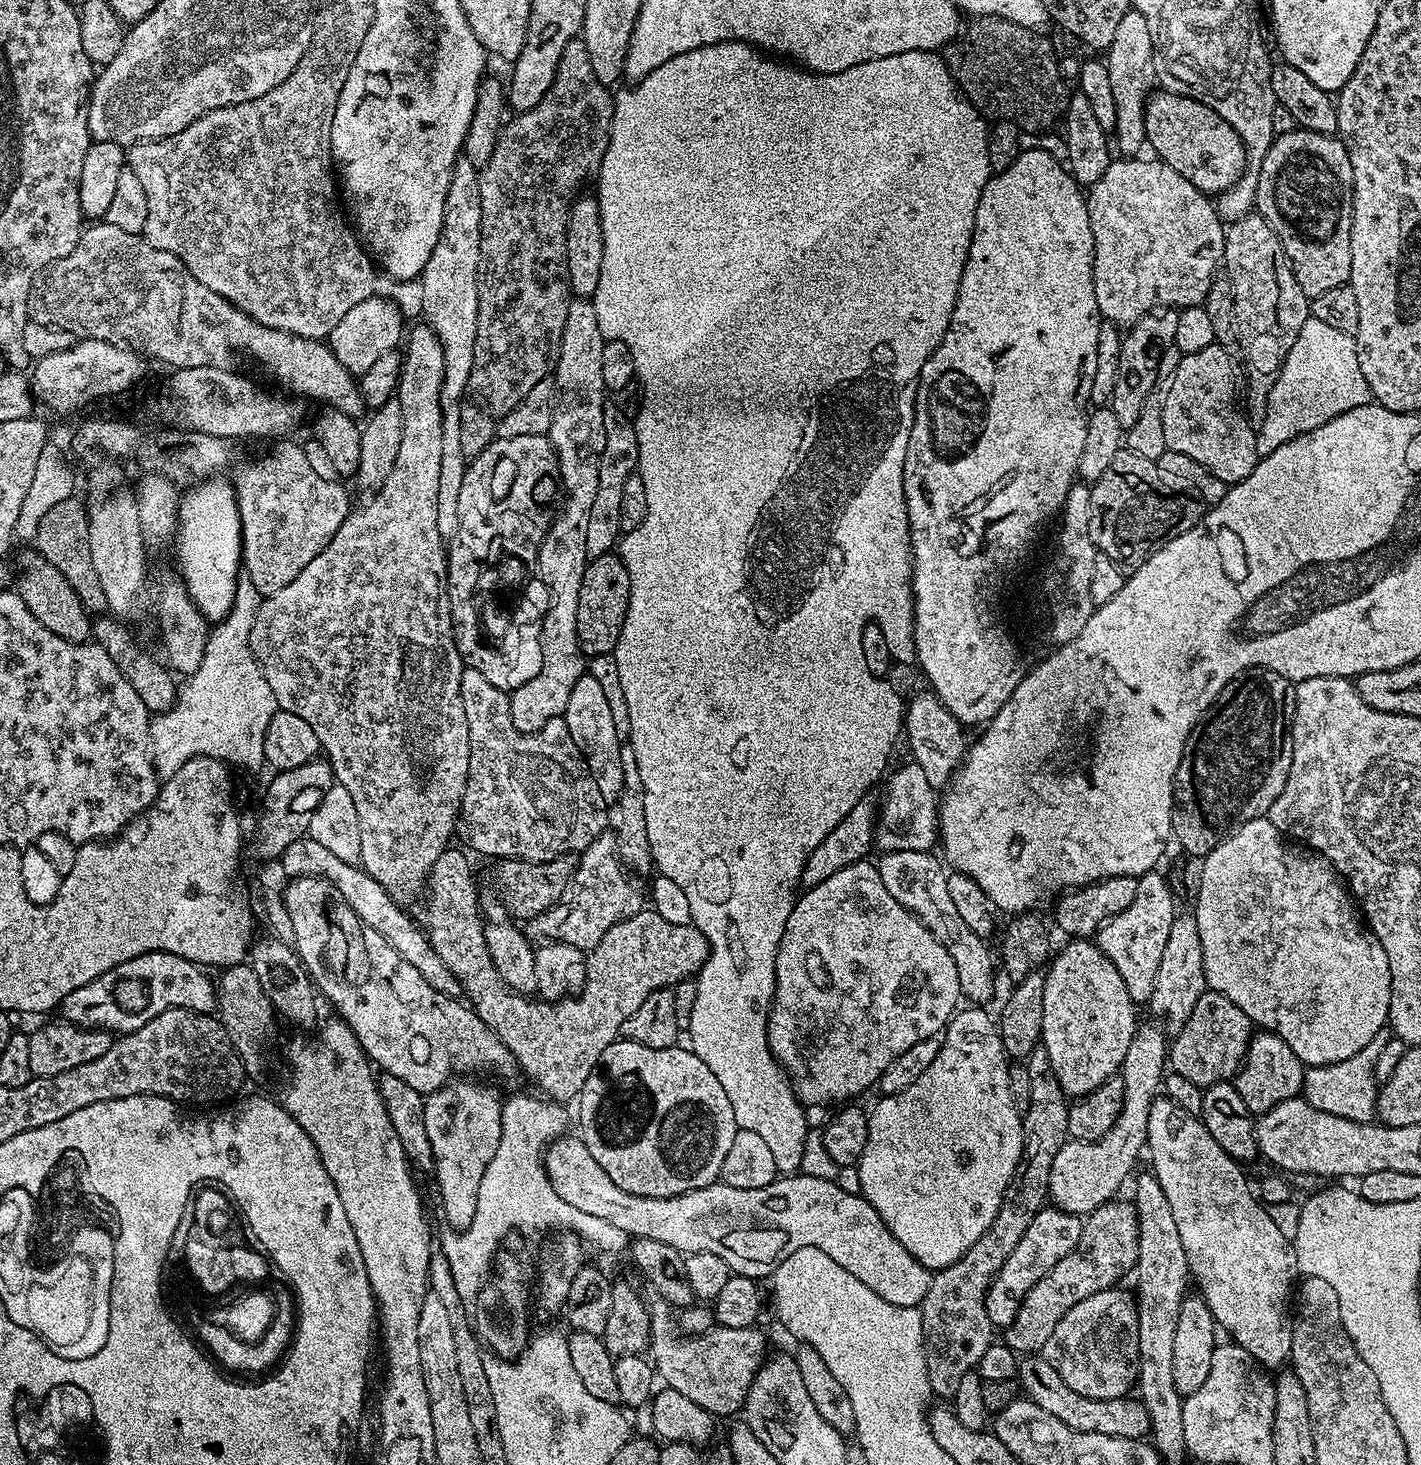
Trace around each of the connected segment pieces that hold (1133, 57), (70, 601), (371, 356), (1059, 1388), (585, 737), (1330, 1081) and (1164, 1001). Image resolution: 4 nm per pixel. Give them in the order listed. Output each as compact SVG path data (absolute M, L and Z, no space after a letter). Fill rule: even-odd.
M1130 8L1118 22L1114 30L1113 41L1107 48L1104 63L1108 70L1110 89L1116 106L1116 124L1114 129L1114 144L1120 147L1119 155L1124 158L1136 158L1148 144L1146 134L1145 106L1153 91L1153 83L1157 83L1155 67L1153 66L1153 46L1146 18Z
M31 551L24 552L20 556L20 568L24 571L18 585L21 598L28 603L28 609L34 614L34 618L38 618L38 622L42 622L54 634L67 640L87 641L93 635L93 617L72 589L68 579L62 574L62 570L58 570L58 566L52 563L43 552Z
M373 294L370 299L364 299L357 304L357 306L354 306L354 308L346 314L345 318L342 318L342 321L336 324L334 330L331 331L328 337L328 345L336 360L339 361L348 372L355 376L361 376L364 375L368 369L372 368L372 364L381 358L381 356L399 347L398 342L400 340L401 343L404 336L402 323L404 323L404 317L396 302Z
M1032 1354L1021 1359L1018 1364L1018 1381L1023 1395L1032 1400L1046 1414L1054 1414L1058 1422L1070 1426L1070 1430L1078 1430L1086 1434L1110 1434L1121 1436L1127 1440L1139 1440L1149 1435L1151 1420L1144 1405L1136 1398L1086 1398L1082 1394L1070 1390L1061 1376L1050 1366L1043 1355Z
M585 674L574 682L574 690L570 690L570 702L566 702L563 714L566 730L570 730L570 738L584 755L590 774L598 786L598 794L606 801L613 801L622 794L624 779L622 778L622 732L616 729L616 712L612 709L612 700L604 689L604 684L596 676Z
M1382 1030L1378 1034L1374 1034L1374 1038L1368 1045L1362 1050L1358 1050L1358 1054L1354 1054L1342 1062L1317 1064L1309 1067L1304 1074L1303 1099L1318 1110L1341 1116L1347 1120L1371 1121L1376 1116L1376 1094L1378 1091L1374 1065L1389 1038L1389 1033Z
M1181 911L1170 926L1170 939L1166 942L1162 962L1158 962L1158 978L1154 978L1154 994L1148 999L1147 1007L1156 1016L1168 1023L1167 1031L1179 1033L1180 1027L1187 1022L1198 998L1209 991L1208 979L1204 973L1202 958L1202 938L1198 938L1198 922L1191 911Z

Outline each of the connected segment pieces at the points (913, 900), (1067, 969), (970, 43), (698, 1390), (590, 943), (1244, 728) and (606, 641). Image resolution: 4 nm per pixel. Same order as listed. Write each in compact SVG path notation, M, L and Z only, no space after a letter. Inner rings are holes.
M918 850L885 852L878 860L880 877L892 897L902 902L904 909L913 912L922 926L926 926L926 930L930 930L930 934L934 934L934 938L946 946L950 958L954 958L954 966L958 966L961 997L976 1006L987 1005L987 1000L996 992L996 972L998 976L993 953L992 956L988 953L984 945L987 944L985 937L974 934L974 930L970 930L970 926L966 926L964 919L959 916L954 901L950 899L950 890L946 890L949 873L944 872L945 865L934 857L932 852Z
M1072 938L1067 943L1068 945L1057 956L1055 953L1051 957L1047 965L1048 977L1043 977L1042 980L1045 998L1040 1039L1042 1046L1050 1054L1050 1066L1054 1066L1054 1074L1065 1097L1086 1098L1098 1086L1105 1084L1111 1076L1117 1075L1120 1067L1124 1065L1126 1050L1130 1050L1130 1042L1138 1027L1138 1005L1130 998L1130 990L1126 990L1122 974L1114 970L1114 962L1110 962L1110 958L1102 954L1102 950L1095 942L1088 938Z
M977 16L973 24L963 29L960 35L943 49L942 55L952 79L961 92L985 117L993 121L1012 120L1025 133L1048 128L1059 121L1067 110L1070 88L1060 77L1060 64L1052 44L1039 31L1010 22L1001 16Z
M659 1298L653 1301L650 1304L652 1318L650 1360L659 1379L661 1376L664 1379L663 1383L673 1392L686 1394L690 1402L704 1408L713 1417L728 1416L731 1412L739 1413L745 1400L748 1399L752 1383L766 1363L765 1333L756 1326L750 1328L712 1326L708 1336L696 1336L693 1340L680 1341L679 1334L672 1329L673 1313L669 1304Z
M605 830L579 853L566 899L531 917L531 935L541 936L539 939L544 942L569 944L585 950L596 948L616 923L641 911L640 892L632 885L631 878L616 855L616 837Z
M1268 668L1241 672L1222 689L1218 698L1190 734L1188 747L1176 771L1172 836L1180 839L1183 851L1203 858L1237 826L1248 820L1267 817L1270 806L1282 794L1292 765L1292 750L1286 735L1286 709L1290 704L1290 684Z
M604 552L584 567L582 590L578 594L578 638L585 657L607 657L616 649L629 602L630 574L620 554Z

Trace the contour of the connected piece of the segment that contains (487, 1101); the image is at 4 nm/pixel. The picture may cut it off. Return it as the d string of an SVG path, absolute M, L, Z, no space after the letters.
M460 1078L449 1082L436 1092L427 1093L424 1102L426 1118L426 1138L430 1138L432 1162L436 1188L440 1191L440 1204L444 1207L444 1220L452 1230L463 1230L474 1222L474 1214L478 1210L478 1186L482 1186L482 1174L486 1174L486 1166L490 1166L490 1158L494 1158L494 1150L498 1150L498 1142L502 1134L502 1100L496 1097L492 1088L483 1088L480 1084L467 1084L467 1079Z

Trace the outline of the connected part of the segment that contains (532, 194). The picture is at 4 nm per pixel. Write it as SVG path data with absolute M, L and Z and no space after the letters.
M580 38L571 40L566 46L566 50L562 50L562 58L558 62L554 82L550 86L550 90L546 90L542 102L538 102L538 106L534 106L532 109L526 109L513 115L513 120L510 121L511 119L509 119L501 127L500 137L490 162L486 162L486 166L479 169L480 193L482 194L482 234L480 235L480 265L476 275L478 282L478 330L474 338L474 362L470 370L470 378L466 382L464 398L460 401L460 437L462 438L462 450L465 457L476 456L482 450L486 450L486 446L490 446L493 440L497 439L496 424L498 421L506 414L510 414L510 410L514 410L514 406L518 406L518 402L522 402L522 398L526 398L526 394L530 394L530 390L534 390L534 386L538 386L538 382L549 379L553 375L556 360L560 357L560 344L566 326L568 305L574 299L572 289L568 286L569 217L572 215L573 207L581 195L580 187L587 180L595 181L599 177L600 163L606 154L606 146L610 146L610 138L612 137L612 119L614 118L616 101L613 93L608 93L607 86L600 80L603 80L601 73L597 72L596 67L592 65L592 55L587 43Z

